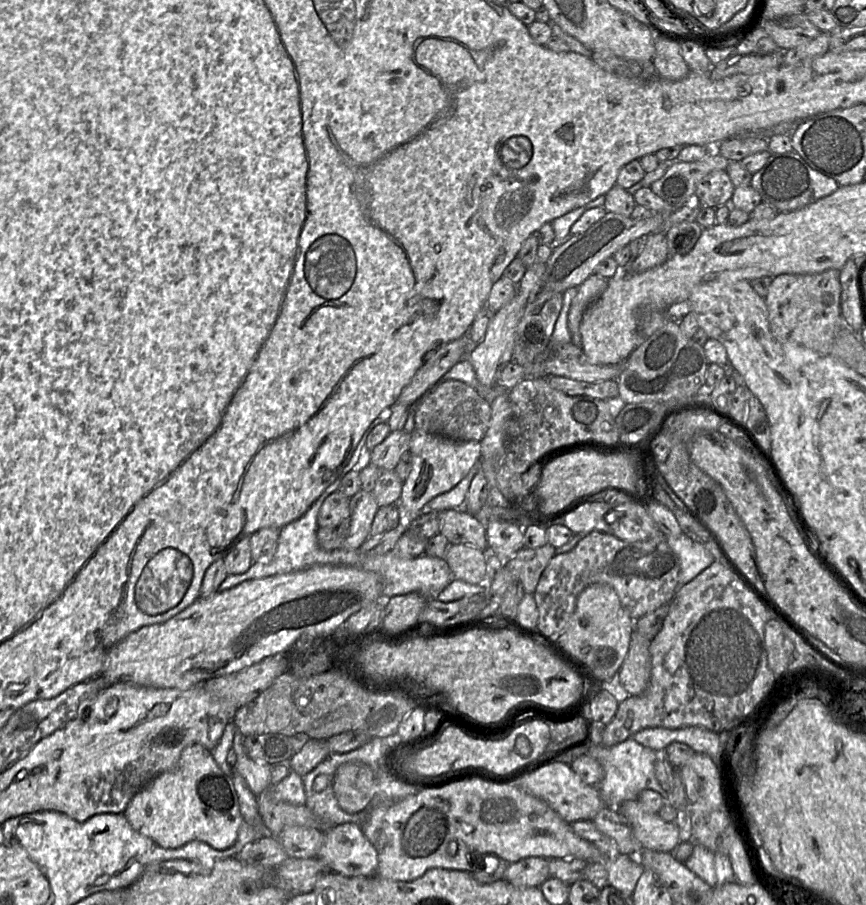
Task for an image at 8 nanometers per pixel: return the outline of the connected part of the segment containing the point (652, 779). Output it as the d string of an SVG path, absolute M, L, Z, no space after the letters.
M632 737L612 747L593 744L589 746L585 755L596 758L604 770L604 778L596 787L605 807L619 811L624 802L638 799L645 789L660 793L666 802L667 792L655 775L656 754L654 750L638 743Z

